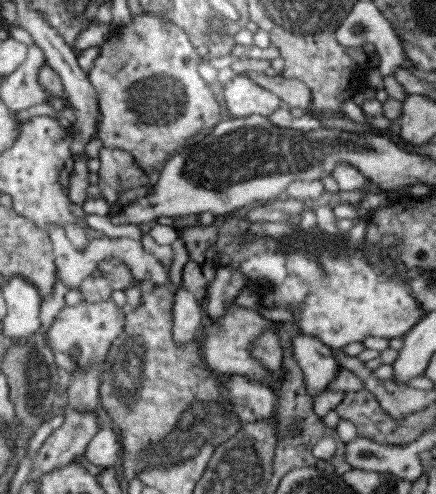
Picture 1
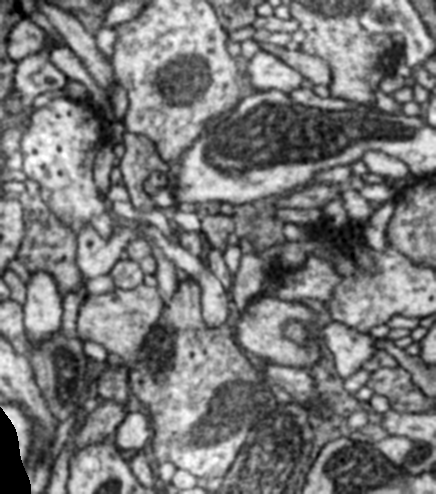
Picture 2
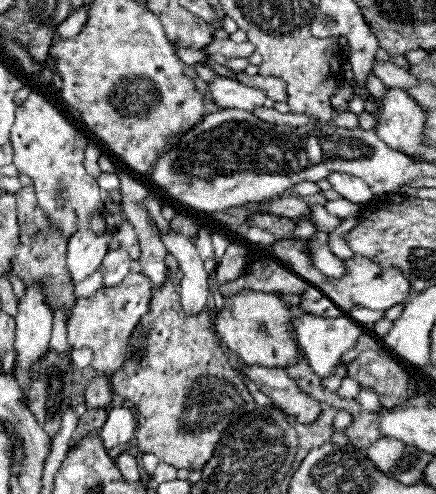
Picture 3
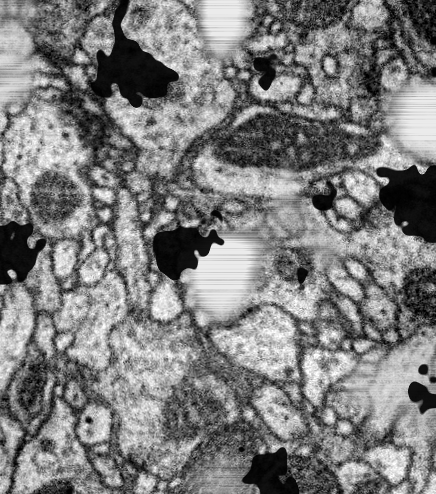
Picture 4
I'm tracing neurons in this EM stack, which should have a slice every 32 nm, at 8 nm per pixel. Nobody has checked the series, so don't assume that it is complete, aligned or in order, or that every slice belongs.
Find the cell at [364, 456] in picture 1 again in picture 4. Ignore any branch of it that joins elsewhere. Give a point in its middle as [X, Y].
[391, 462]

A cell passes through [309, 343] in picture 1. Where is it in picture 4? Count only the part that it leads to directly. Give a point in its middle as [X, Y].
[321, 368]

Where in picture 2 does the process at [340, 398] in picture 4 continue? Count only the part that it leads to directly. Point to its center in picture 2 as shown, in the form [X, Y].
[394, 383]

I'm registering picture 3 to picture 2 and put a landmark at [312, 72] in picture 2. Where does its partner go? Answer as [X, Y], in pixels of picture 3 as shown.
[271, 92]

